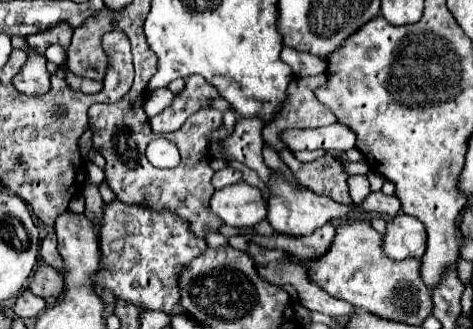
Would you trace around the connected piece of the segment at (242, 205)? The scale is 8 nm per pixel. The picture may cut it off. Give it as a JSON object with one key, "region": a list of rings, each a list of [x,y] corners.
{"region":[[[239,182],[217,190],[211,198],[211,210],[227,226],[253,228],[267,216],[267,200],[259,188]]]}

